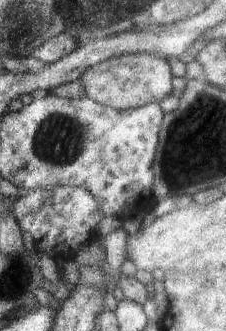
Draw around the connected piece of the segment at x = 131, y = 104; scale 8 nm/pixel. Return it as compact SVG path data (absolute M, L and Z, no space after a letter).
M137 52L109 58L85 70L80 79L87 97L106 108L124 111L145 104L159 103L172 90L172 71L167 59L155 54Z

